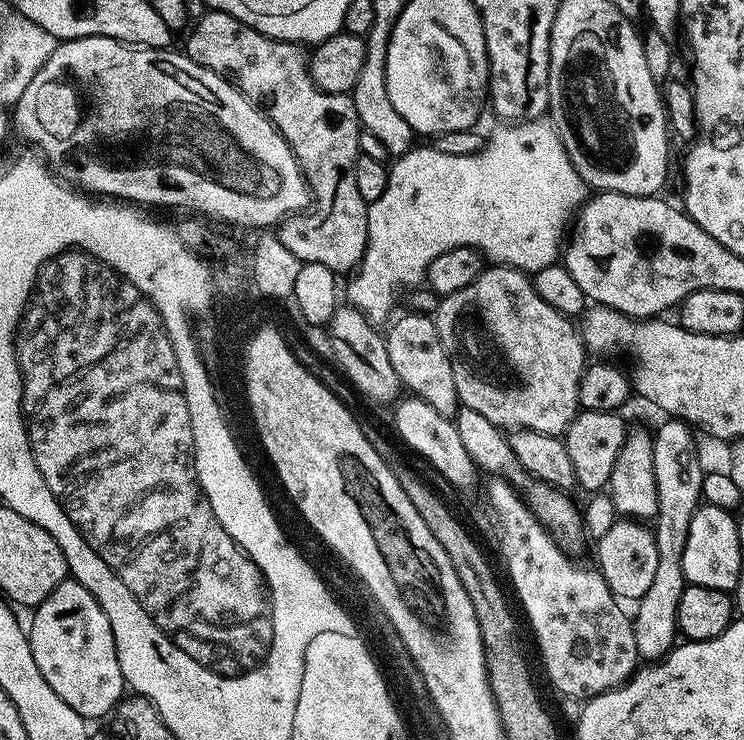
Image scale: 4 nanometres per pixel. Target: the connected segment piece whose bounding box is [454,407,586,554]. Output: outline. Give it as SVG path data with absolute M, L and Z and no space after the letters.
M461 407L454 417L454 423L458 430L458 438L462 438L462 446L466 446L466 454L470 454L470 458L477 467L483 471L485 468L486 471L492 472L488 474L493 477L507 480L524 497L528 508L538 518L538 522L542 522L544 529L558 541L561 548L569 554L576 554L576 551L583 546L584 540L586 541L586 529L581 509L578 504L576 508L575 502L568 497L571 495L565 494L561 489L552 488L541 480L533 480L521 468L518 458L514 458L508 445L507 435L495 424L482 418L478 410Z

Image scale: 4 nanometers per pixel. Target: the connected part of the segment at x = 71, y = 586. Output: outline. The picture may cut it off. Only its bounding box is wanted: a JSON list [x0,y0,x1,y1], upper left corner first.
[27,578,126,717]

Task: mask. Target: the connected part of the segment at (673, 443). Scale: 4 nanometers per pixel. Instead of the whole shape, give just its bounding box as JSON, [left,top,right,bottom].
[632,418,705,662]

